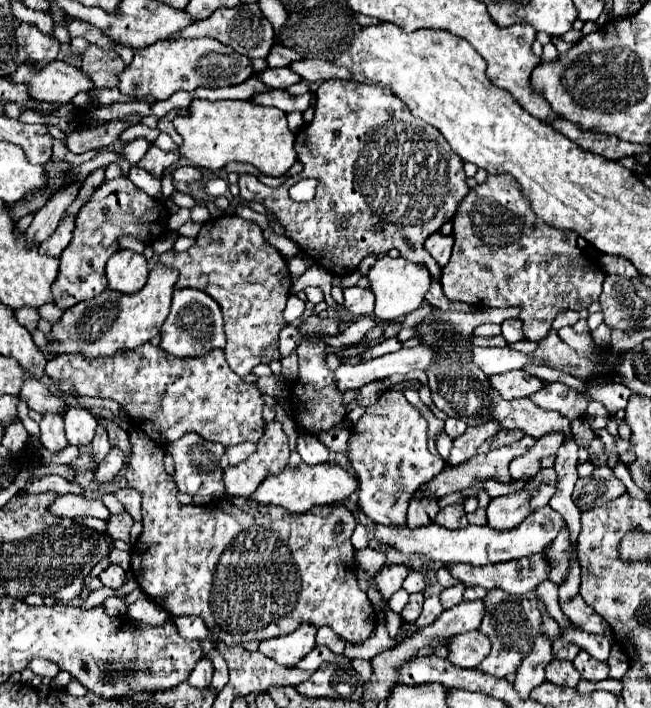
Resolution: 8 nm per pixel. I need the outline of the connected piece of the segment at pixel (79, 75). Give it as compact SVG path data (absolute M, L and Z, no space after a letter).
M52 61L42 71L34 69L32 65L22 65L22 69L18 69L18 73L14 73L10 79L14 83L28 83L34 97L58 103L68 103L76 93L90 91L94 87L82 69L76 69L76 65L66 61Z

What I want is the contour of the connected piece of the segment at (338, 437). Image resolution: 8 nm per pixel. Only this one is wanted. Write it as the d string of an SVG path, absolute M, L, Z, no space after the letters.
M346 421L342 425L336 425L334 429L328 429L328 431L318 435L322 445L334 445L334 451L338 451L338 453L348 451L348 437L350 437L350 431L348 431Z

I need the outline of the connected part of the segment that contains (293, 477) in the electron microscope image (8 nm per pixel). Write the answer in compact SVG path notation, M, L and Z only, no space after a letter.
M294 451L286 469L276 477L266 477L258 491L254 491L252 499L262 505L278 505L290 513L304 513L316 505L340 505L344 503L354 491L358 489L358 479L354 473L338 467L336 463L320 463L320 465L306 465L300 461L300 455Z

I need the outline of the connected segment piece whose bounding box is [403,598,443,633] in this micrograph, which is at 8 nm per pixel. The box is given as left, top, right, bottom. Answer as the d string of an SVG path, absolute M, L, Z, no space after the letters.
M429 598L424 600L422 612L413 624L406 623L403 625L404 633L407 633L409 627L412 625L420 628L420 627L431 624L439 617L439 615L443 611L441 603L439 603L439 600L438 602L433 601L432 603L429 603L429 600L431 601L431 599Z

